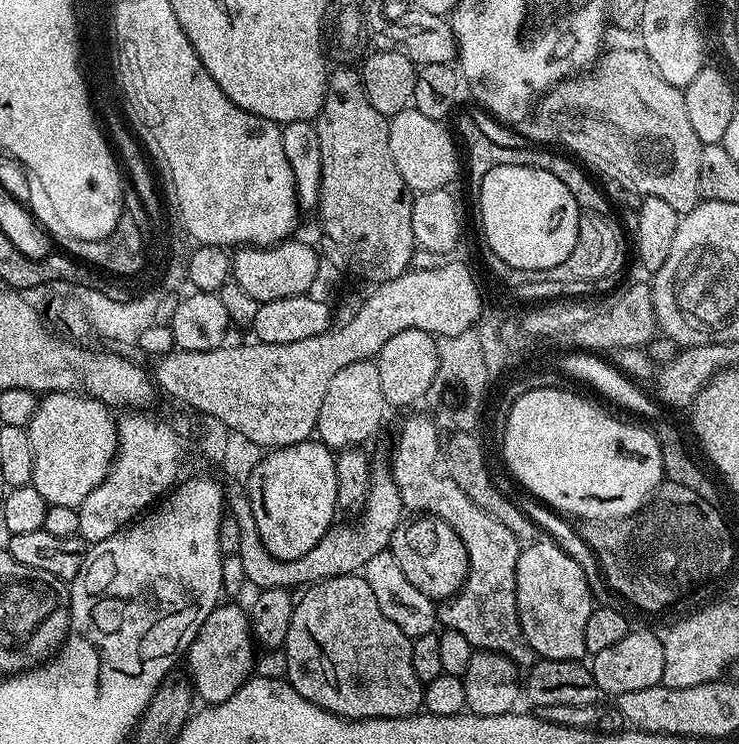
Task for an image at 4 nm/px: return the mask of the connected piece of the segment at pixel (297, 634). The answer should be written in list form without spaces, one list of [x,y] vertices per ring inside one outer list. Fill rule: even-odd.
[[[363,575],[334,576],[328,580],[305,587],[295,601],[290,630],[282,649],[288,663],[287,683],[306,702],[326,710],[341,720],[373,720],[374,718],[402,718],[415,716],[424,708],[425,685],[414,674],[414,662],[410,662],[412,640],[378,606],[374,590],[364,581]]]

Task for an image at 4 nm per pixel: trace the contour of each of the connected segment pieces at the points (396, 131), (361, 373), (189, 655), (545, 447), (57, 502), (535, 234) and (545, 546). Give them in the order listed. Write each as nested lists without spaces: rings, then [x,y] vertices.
[[[414,107],[402,109],[397,116],[391,117],[388,122],[390,134],[390,158],[394,158],[394,166],[398,166],[398,174],[406,182],[406,186],[413,193],[438,191],[447,189],[456,176],[456,171],[461,171],[462,160],[456,157],[458,144],[450,133],[444,129],[445,125],[434,118],[426,118]]]
[[[372,360],[350,362],[350,366],[342,366],[342,370],[334,374],[326,390],[326,398],[322,398],[315,435],[321,444],[333,450],[359,448],[379,430],[384,411],[386,405],[376,363]]]
[[[236,602],[221,603],[208,615],[206,622],[202,622],[186,653],[186,675],[195,695],[199,699],[201,696],[208,706],[233,699],[236,691],[253,675],[256,652],[258,645],[252,638],[252,621],[248,619],[247,611]]]
[[[563,386],[548,388],[530,389],[514,401],[512,409],[509,410],[502,429],[504,435],[504,460],[508,463],[507,471],[512,474],[516,483],[523,491],[531,493],[539,501],[543,501],[551,509],[563,514],[565,517],[581,516],[584,520],[612,520],[608,522],[622,522],[627,516],[632,516],[648,500],[648,495],[666,480],[663,451],[660,449],[660,442],[657,433],[651,428],[639,428],[636,424],[627,424],[624,420],[619,420],[616,416],[611,416],[608,412],[603,412],[596,404],[591,404],[584,396],[579,396],[576,392],[567,392]]]
[[[49,392],[39,401],[27,430],[34,449],[32,485],[48,505],[79,509],[86,494],[107,478],[116,459],[117,417],[109,405],[74,392]]]
[[[494,166],[490,174],[478,181],[480,188],[480,228],[492,240],[492,249],[500,252],[500,257],[508,260],[508,264],[520,264],[520,268],[548,268],[548,264],[556,264],[556,260],[564,260],[572,248],[572,240],[576,240],[576,231],[580,225],[582,210],[558,182],[552,180],[545,172],[528,172],[530,166]]]
[[[537,538],[527,541],[521,547],[516,567],[516,601],[522,634],[539,659],[583,661],[589,655],[586,650],[586,621],[594,607],[591,586],[582,566],[566,554],[553,539]]]

